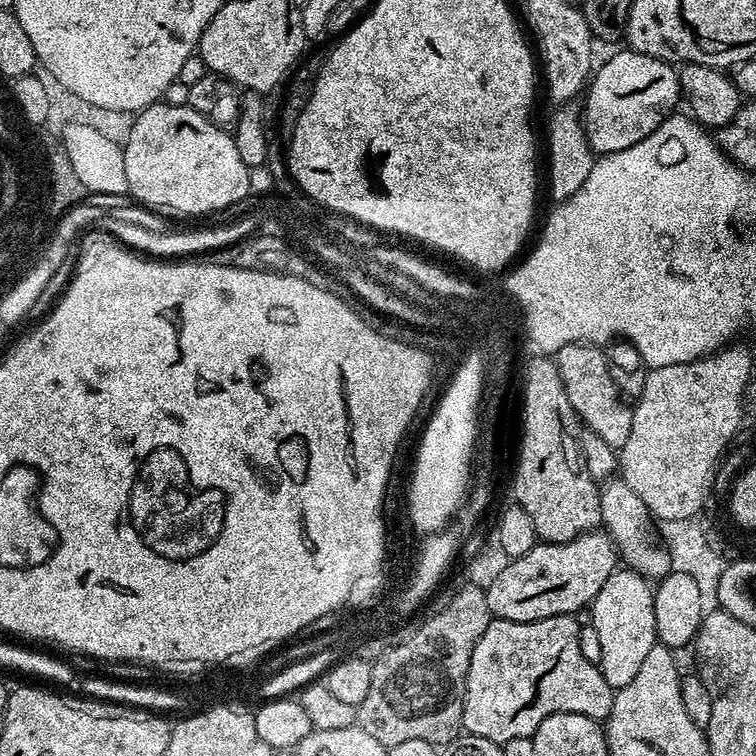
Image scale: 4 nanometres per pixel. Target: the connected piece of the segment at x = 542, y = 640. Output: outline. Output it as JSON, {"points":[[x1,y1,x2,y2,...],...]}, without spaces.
{"points":[[575,615,542,618,538,622,493,619,492,624,486,626,486,634,482,634,474,646,466,678,462,728,467,735,486,738,502,745,510,742,510,738,532,737,541,722,555,712,586,714,586,718,607,721,612,709,614,689,608,685,599,667,582,654,582,624,576,619]]}

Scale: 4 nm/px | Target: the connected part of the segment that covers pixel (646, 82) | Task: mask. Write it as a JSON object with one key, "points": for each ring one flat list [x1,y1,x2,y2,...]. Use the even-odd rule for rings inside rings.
{"points":[[623,51,614,53,595,69,583,97,584,133,593,153,600,156,626,150,626,146,634,146,654,134,663,120,677,111,676,103,682,100,679,75,669,61]]}

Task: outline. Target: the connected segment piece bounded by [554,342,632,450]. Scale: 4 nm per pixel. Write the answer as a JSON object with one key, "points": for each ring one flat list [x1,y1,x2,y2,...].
{"points":[[592,342,571,344,559,348,554,353,554,359,560,371,562,386,566,386,566,398,570,398,570,409,575,419,581,420,586,427,594,430,607,446,615,450,626,446,630,438,632,408,624,405,627,403,614,386,614,378,610,378,610,366,605,349]]}

